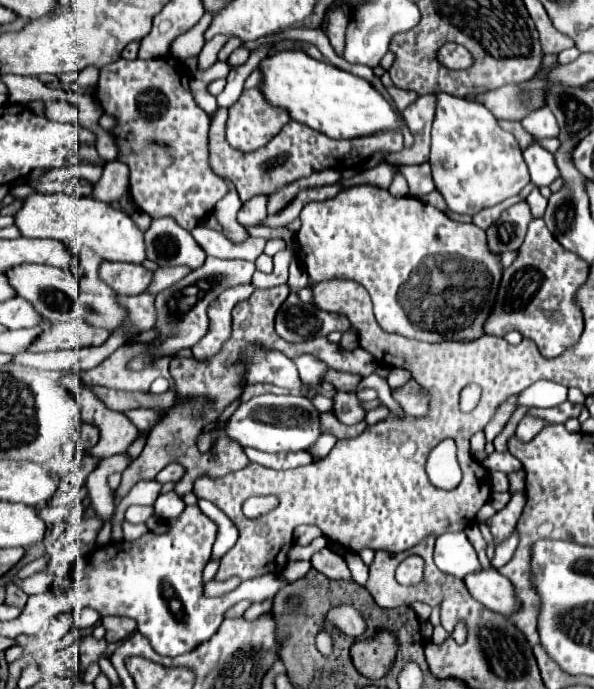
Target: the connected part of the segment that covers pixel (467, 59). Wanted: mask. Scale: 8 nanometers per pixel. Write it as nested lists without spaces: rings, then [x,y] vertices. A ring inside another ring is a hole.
[[[444,44],[444,46],[440,48],[438,60],[440,60],[446,68],[462,70],[462,68],[468,68],[468,66],[472,64],[472,55],[466,48],[460,48],[458,44]]]

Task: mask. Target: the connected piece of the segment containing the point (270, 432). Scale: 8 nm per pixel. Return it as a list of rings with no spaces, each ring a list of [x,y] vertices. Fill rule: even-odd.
[[[262,394],[240,404],[234,410],[224,434],[242,444],[244,448],[250,446],[262,452],[306,452],[322,436],[320,414],[322,412],[316,410],[316,406],[312,406],[312,402],[306,396]]]

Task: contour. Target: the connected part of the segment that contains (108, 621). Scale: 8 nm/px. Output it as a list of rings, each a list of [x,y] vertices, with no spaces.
[[[104,616],[102,626],[106,628],[106,640],[108,642],[126,640],[126,618],[122,618],[122,616]]]

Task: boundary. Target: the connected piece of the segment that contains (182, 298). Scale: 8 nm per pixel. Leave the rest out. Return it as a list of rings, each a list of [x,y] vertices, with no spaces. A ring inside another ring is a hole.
[[[208,256],[204,266],[192,270],[186,278],[176,282],[172,288],[160,292],[156,296],[156,312],[158,312],[156,328],[160,330],[160,336],[156,338],[152,352],[156,352],[158,356],[176,356],[178,350],[192,348],[196,342],[200,342],[200,338],[208,334],[210,302],[214,302],[214,298],[218,298],[226,288],[250,284],[254,270],[256,264],[248,260],[220,260]]]

